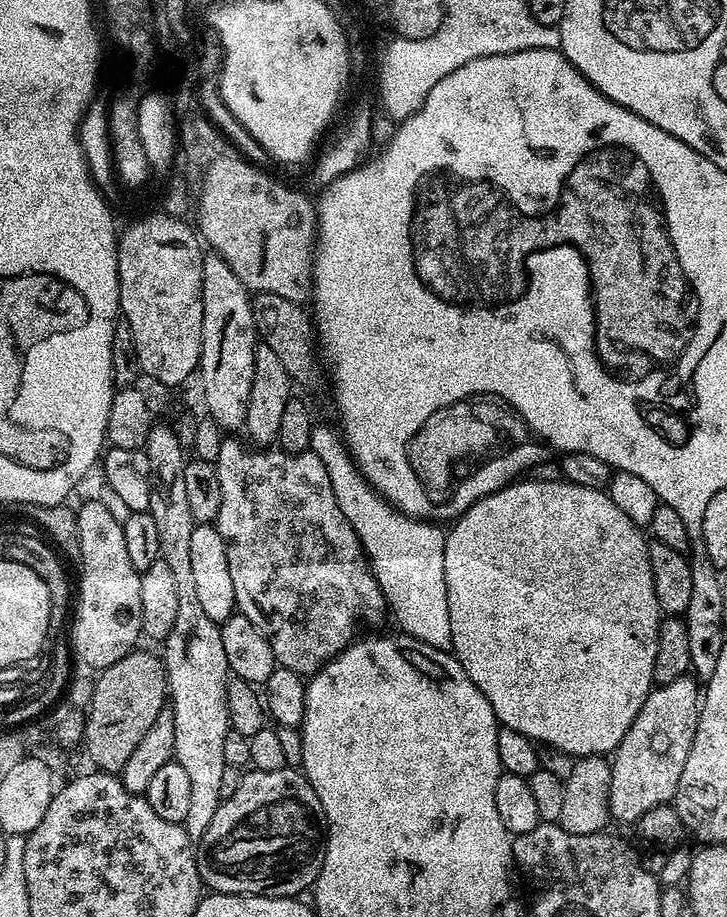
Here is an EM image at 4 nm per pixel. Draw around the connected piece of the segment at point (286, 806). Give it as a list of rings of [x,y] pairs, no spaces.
[[[292,766],[278,770],[252,768],[241,775],[238,790],[220,801],[214,819],[200,835],[196,864],[205,889],[235,896],[290,896],[299,897],[315,885],[324,861],[326,821],[322,802],[314,794],[314,786],[303,771]]]

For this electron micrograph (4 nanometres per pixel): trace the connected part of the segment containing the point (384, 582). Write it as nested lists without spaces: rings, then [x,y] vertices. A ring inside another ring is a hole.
[[[317,423],[309,438],[310,450],[326,466],[326,474],[330,474],[330,486],[334,486],[334,498],[338,498],[338,506],[342,514],[350,522],[350,526],[358,534],[364,554],[368,557],[368,565],[376,575],[378,586],[384,595],[387,611],[396,619],[401,633],[418,642],[426,642],[426,646],[434,646],[443,652],[452,652],[452,635],[450,634],[450,606],[446,598],[446,570],[444,569],[445,533],[435,528],[435,523],[427,520],[415,520],[413,516],[405,516],[396,511],[384,497],[369,487],[360,469],[356,467],[350,448],[345,441],[326,425]]]

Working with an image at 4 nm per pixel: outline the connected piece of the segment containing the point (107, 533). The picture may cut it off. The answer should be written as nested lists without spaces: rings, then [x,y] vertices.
[[[91,498],[81,507],[77,507],[77,537],[80,539],[80,597],[74,600],[74,619],[72,624],[72,640],[70,648],[84,664],[95,670],[103,670],[114,666],[118,658],[137,647],[136,639],[141,639],[140,619],[142,618],[142,598],[140,597],[140,573],[134,570],[130,562],[130,554],[126,550],[126,534],[124,526],[114,519],[113,515],[97,498]]]

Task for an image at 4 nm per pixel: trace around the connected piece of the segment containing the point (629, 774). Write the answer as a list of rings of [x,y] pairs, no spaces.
[[[691,675],[653,687],[646,702],[642,702],[642,710],[638,710],[638,718],[626,730],[626,738],[610,756],[609,814],[613,821],[635,825],[650,810],[675,801],[682,766],[686,766],[686,754],[690,754],[694,742],[701,703],[701,685]]]

